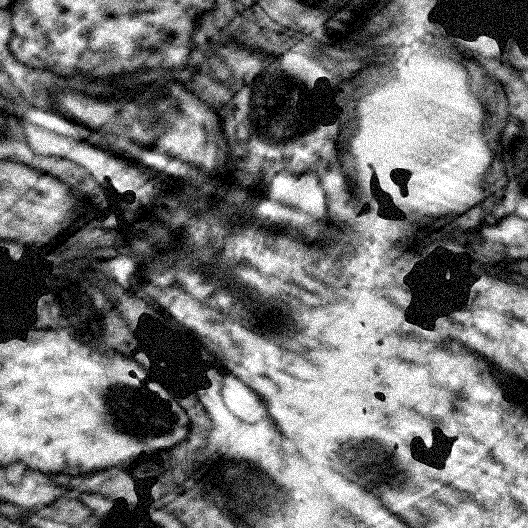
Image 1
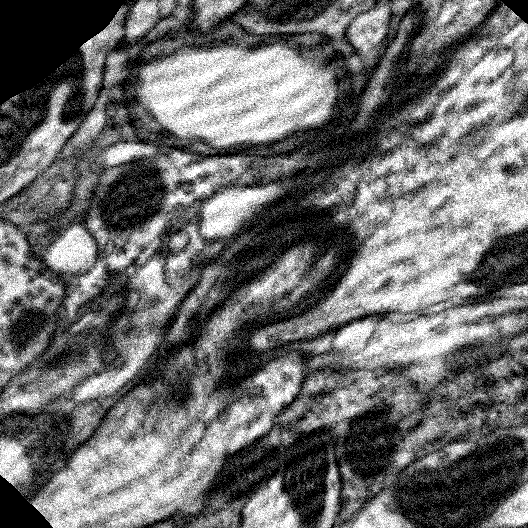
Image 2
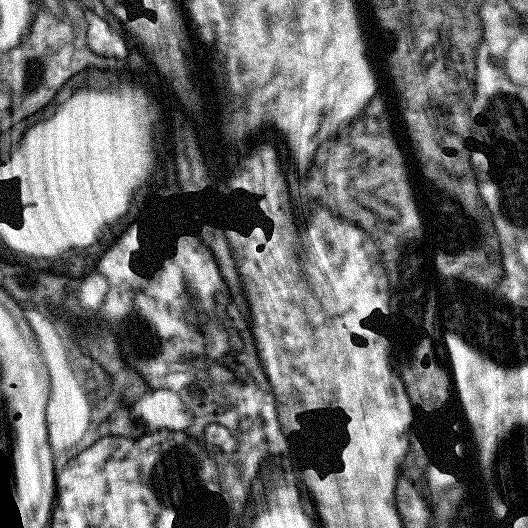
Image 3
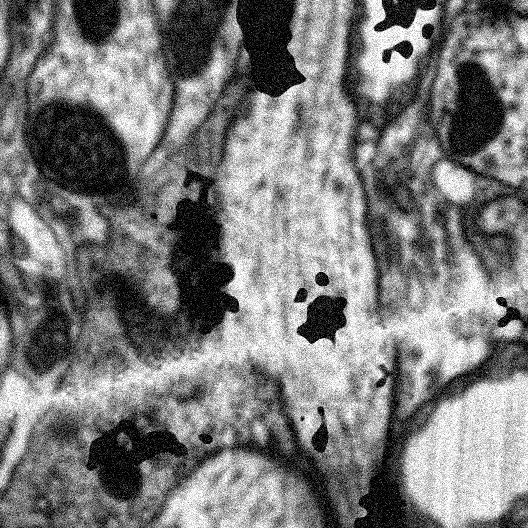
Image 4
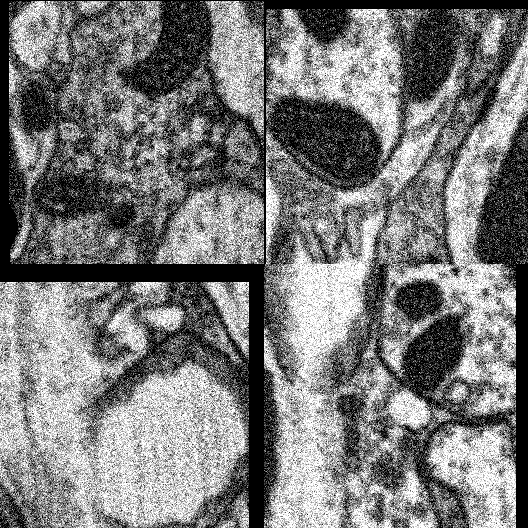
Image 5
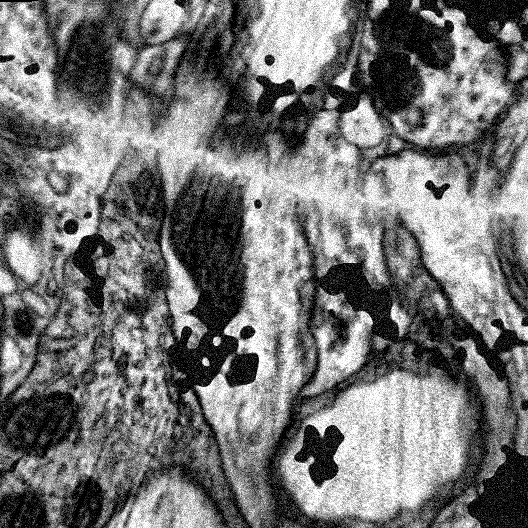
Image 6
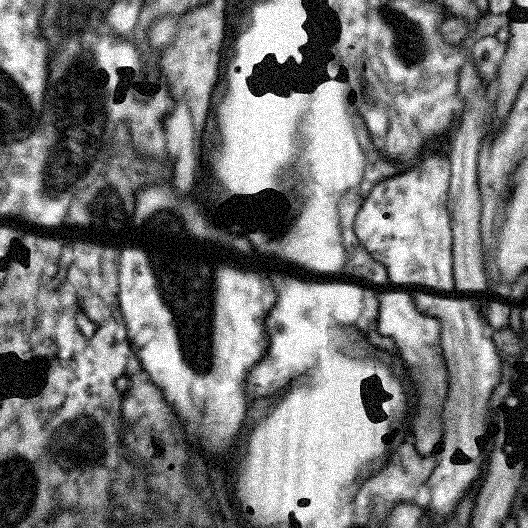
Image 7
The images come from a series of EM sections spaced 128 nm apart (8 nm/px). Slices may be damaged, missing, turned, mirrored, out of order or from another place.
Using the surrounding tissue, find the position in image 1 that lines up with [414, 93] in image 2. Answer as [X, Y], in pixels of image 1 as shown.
[488, 295]

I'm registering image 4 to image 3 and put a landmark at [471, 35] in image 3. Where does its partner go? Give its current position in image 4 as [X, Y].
[43, 425]

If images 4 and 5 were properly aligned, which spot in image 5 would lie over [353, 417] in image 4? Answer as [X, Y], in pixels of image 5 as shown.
[47, 429]

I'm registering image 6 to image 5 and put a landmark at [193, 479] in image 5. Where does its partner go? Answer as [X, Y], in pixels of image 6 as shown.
[413, 470]

